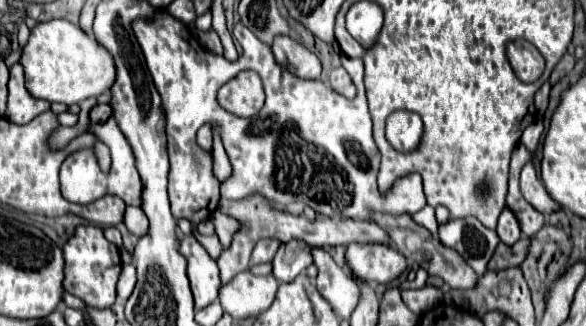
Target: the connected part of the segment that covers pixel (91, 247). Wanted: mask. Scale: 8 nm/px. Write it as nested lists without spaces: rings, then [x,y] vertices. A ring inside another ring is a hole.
[[[82,224],[76,228],[74,236],[64,244],[64,290],[84,300],[90,308],[110,308],[116,300],[116,282],[120,276],[122,260],[114,244],[110,244],[100,226]]]

